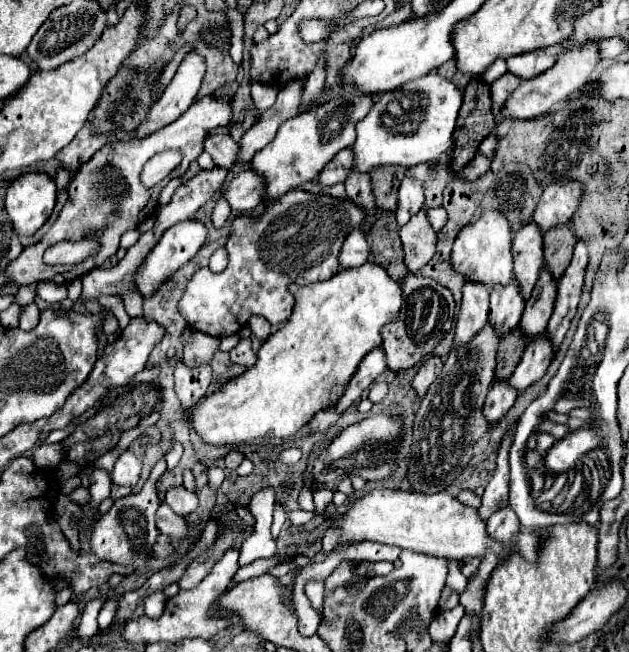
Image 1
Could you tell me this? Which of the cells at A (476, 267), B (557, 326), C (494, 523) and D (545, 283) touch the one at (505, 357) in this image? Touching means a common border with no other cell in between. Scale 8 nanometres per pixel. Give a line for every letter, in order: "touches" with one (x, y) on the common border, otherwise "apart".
A: apart
B: apart
C: apart
D: touches (522, 332)

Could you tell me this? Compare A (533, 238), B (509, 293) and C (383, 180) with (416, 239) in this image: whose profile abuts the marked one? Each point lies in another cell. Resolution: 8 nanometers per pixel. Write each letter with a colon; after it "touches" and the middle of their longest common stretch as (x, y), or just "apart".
A: apart
B: apart
C: apart

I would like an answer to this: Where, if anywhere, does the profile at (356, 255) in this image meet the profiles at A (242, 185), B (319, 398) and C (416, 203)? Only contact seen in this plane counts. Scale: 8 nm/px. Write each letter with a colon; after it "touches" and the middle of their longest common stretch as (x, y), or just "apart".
A: apart
B: touches (355, 267)
C: apart

